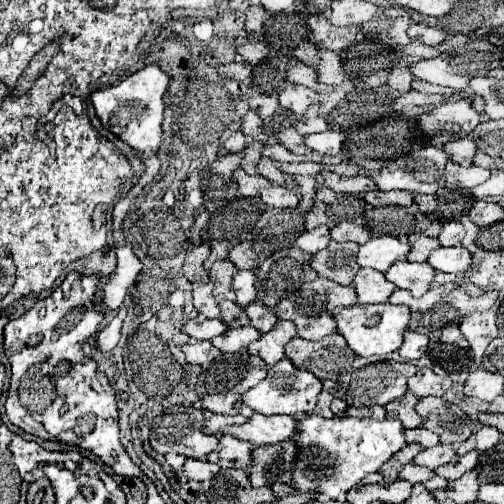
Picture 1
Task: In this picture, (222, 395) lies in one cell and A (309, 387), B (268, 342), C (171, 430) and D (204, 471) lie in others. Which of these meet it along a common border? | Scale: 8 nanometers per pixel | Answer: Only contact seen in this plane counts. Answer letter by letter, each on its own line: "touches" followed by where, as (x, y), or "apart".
A: touches (254, 385)
B: touches (258, 356)
C: touches (201, 408)
D: apart

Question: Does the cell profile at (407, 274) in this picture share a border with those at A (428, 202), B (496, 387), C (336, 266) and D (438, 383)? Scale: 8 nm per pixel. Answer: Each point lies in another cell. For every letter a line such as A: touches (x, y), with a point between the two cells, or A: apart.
A: apart
B: apart
C: apart
D: apart

